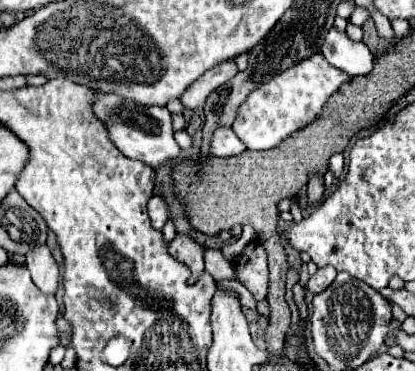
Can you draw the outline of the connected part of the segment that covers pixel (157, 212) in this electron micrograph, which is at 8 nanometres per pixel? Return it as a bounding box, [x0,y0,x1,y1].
[150,195,166,227]

